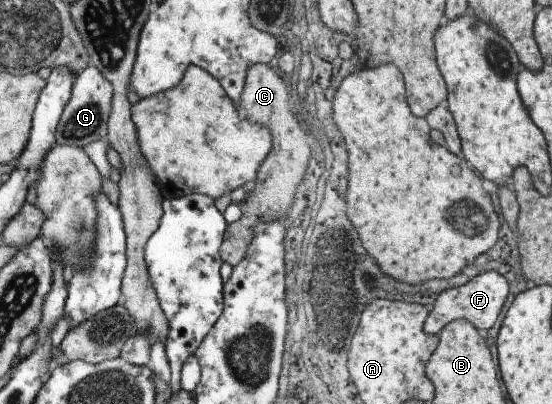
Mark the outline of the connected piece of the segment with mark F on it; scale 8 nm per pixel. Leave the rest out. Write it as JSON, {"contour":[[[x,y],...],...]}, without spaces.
{"contour":[[[496,271],[479,273],[473,279],[468,279],[465,285],[452,287],[439,293],[432,308],[428,311],[422,330],[426,334],[435,335],[451,321],[462,319],[474,325],[475,329],[484,334],[495,323],[508,293],[508,283],[502,275],[499,275]]]}

